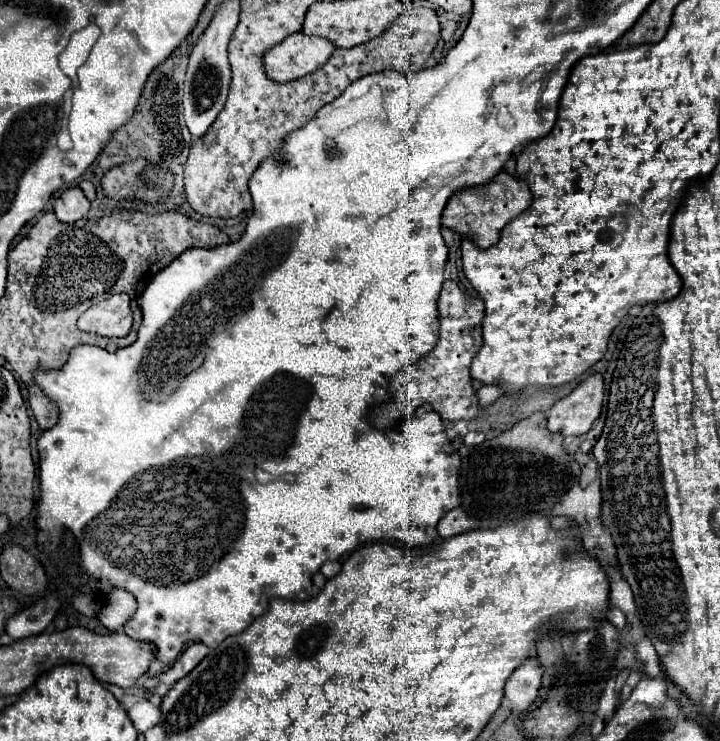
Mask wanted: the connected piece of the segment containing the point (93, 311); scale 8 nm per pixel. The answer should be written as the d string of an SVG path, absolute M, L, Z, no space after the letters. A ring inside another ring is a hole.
M113 294L109 300L91 306L77 322L79 330L107 338L127 336L131 324L133 324L133 312L131 312L131 298L127 294Z

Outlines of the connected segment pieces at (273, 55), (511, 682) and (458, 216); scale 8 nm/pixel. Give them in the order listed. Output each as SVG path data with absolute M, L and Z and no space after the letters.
M295 32L263 56L265 72L277 82L291 82L319 70L335 50L323 36Z
M535 658L527 660L505 684L505 696L511 702L511 710L515 716L525 714L537 700L541 690L541 678L543 670L539 668L539 662Z
M501 172L497 174L495 180L491 180L485 186L469 188L453 194L447 208L443 210L443 226L457 232L459 236L469 238L471 242L475 242L477 248L485 250L497 244L503 226L509 224L513 218L517 218L521 212L525 212L531 200L533 200L531 192L523 182L509 176L507 172Z

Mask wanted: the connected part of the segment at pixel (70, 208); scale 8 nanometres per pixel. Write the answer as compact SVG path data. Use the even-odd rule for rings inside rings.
M67 188L57 200L55 200L55 204L53 204L53 210L55 210L55 214L57 214L57 218L61 220L61 222L75 222L75 220L79 220L79 218L83 218L83 216L87 216L89 214L89 208L91 208L91 204L89 204L89 200L85 198L85 194L83 194L83 190L81 188Z

